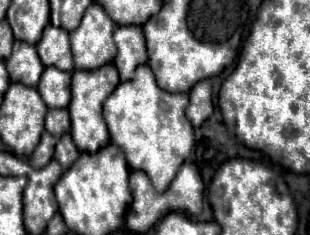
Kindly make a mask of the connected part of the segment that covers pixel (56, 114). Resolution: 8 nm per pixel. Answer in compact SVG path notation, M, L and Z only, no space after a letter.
M52 108L46 114L46 130L54 136L60 138L62 134L70 132L70 116L66 108Z

